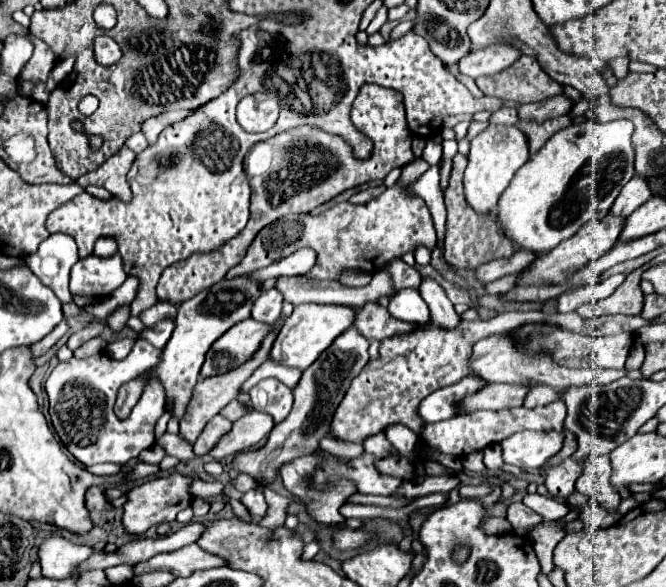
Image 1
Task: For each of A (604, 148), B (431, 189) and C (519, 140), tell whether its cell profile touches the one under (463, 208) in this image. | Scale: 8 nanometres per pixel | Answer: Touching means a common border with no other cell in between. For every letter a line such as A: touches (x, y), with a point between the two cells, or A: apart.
A: touches (505, 233)
B: touches (446, 219)
C: touches (464, 192)

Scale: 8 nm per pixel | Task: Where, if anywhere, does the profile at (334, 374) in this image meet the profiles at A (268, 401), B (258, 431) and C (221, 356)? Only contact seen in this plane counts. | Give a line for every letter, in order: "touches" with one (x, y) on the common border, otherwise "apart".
A: touches (291, 407)
B: touches (243, 450)
C: apart

